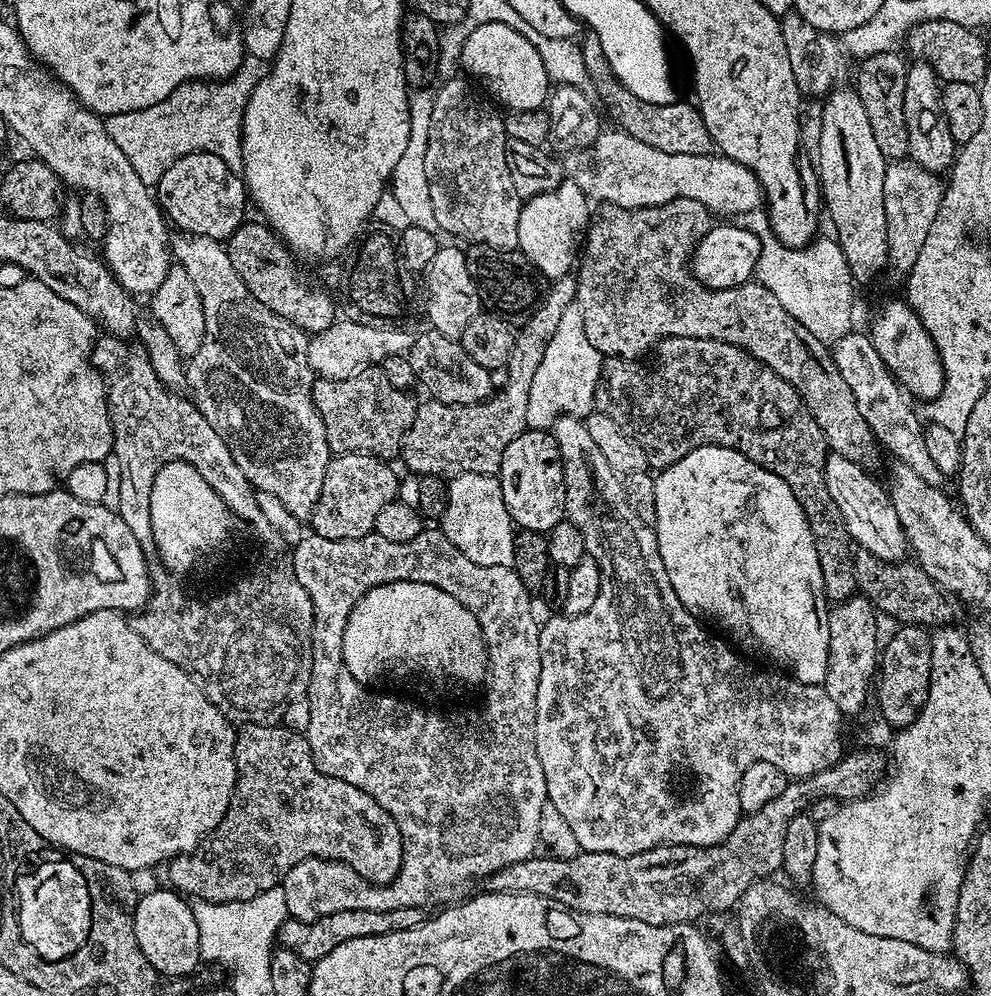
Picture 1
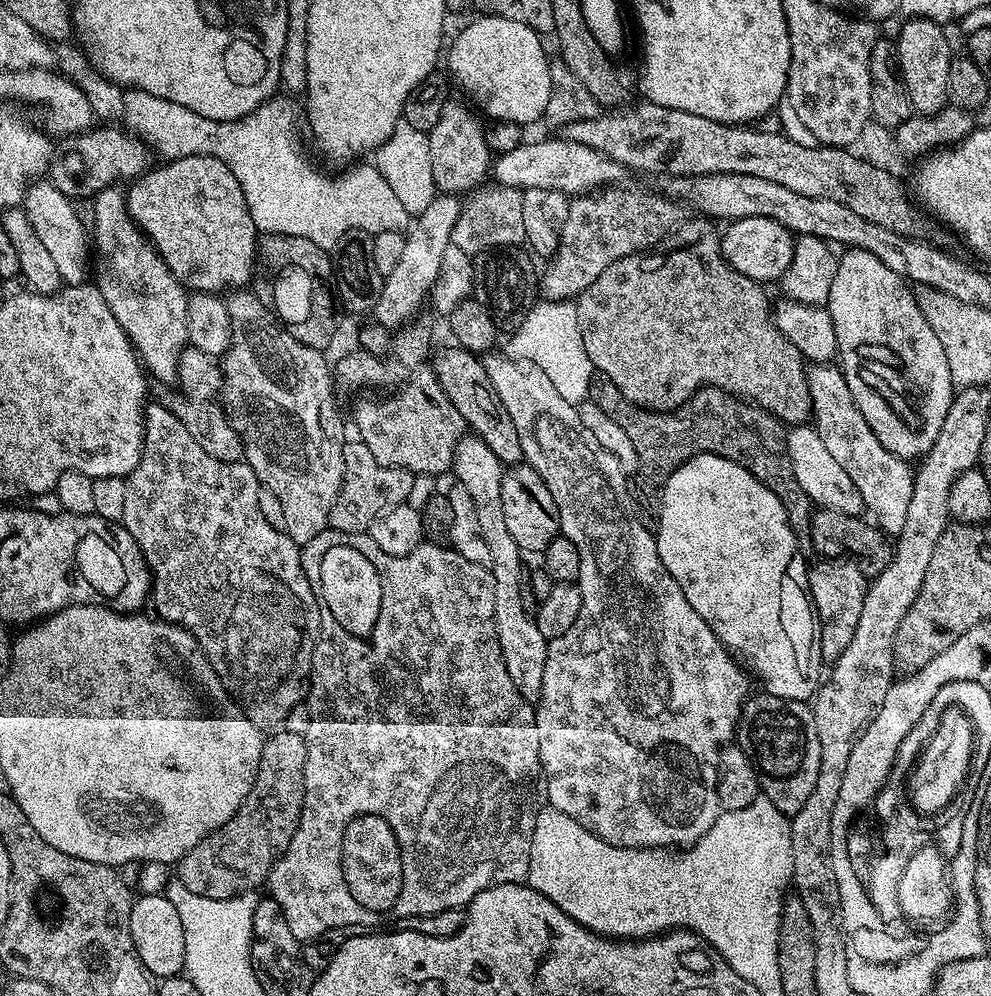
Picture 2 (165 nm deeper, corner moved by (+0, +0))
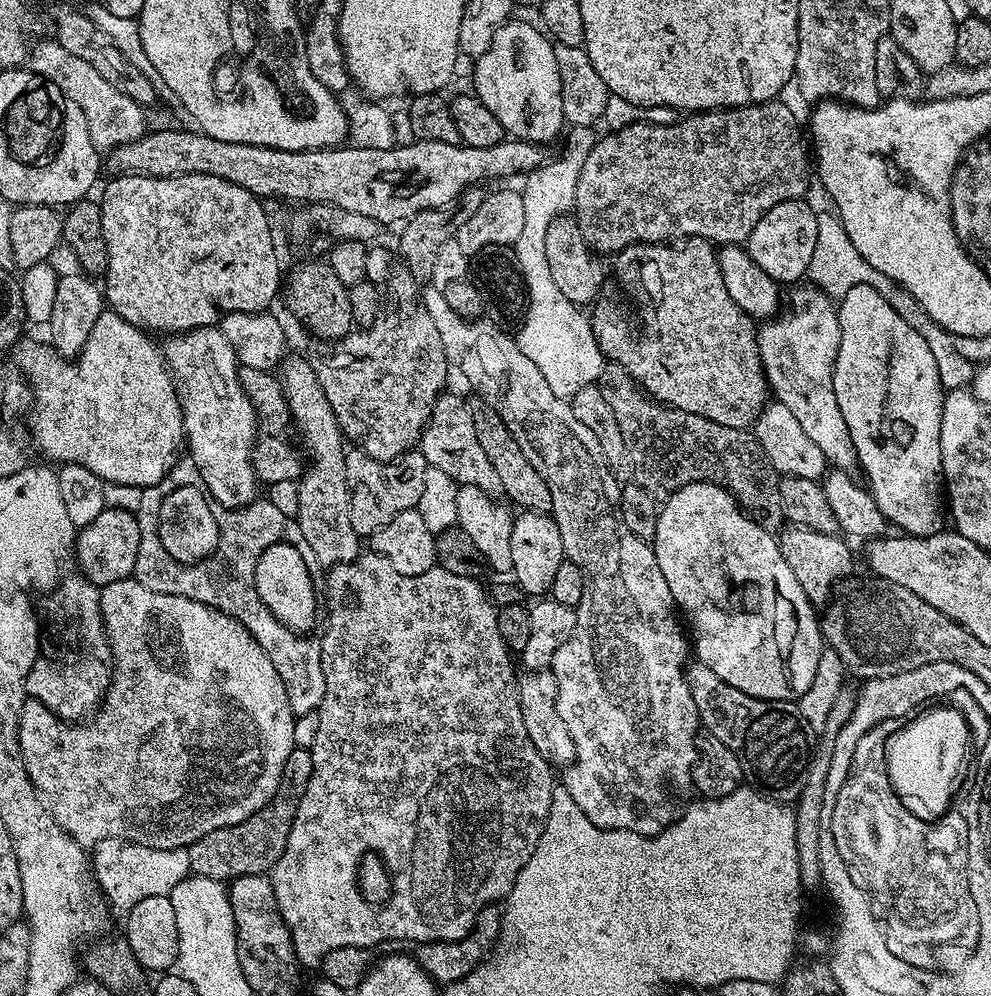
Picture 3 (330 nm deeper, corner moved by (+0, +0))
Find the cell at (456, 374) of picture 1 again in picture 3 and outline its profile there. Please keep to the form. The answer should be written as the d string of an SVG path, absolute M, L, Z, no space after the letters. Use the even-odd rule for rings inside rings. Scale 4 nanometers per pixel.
M472 394L472 397L469 395L466 403L469 410L472 411L474 426L478 430L478 442L482 446L482 451L485 452L486 458L490 458L490 466L494 466L494 471L498 474L500 492L503 495L508 495L509 498L507 497L507 499L517 509L527 512L551 513L552 499L550 498L548 483L544 481L542 474L538 474L538 470L534 470L534 466L530 466L526 454L522 454L522 446L518 446L514 434L510 434L505 428L499 414L479 395Z

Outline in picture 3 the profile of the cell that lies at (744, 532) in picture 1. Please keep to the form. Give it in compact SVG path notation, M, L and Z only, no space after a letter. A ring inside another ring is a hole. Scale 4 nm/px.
M703 480L682 486L667 497L660 508L654 547L658 566L662 566L662 575L666 578L666 586L670 586L670 594L676 599L679 611L690 629L690 644L694 649L695 659L699 663L710 666L710 670L714 670L714 674L718 674L722 682L754 698L796 702L806 694L806 690L810 690L810 682L814 682L814 674L818 670L818 658L822 651L817 609L809 602L806 590L798 586L798 578L794 578L794 570L790 570L786 558L782 558L777 537L763 528L757 520L752 519L722 485Z

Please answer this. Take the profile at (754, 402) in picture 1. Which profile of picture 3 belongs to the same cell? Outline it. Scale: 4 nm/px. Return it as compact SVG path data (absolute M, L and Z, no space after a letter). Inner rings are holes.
M605 363L598 387L606 402L610 402L610 410L614 410L618 430L622 430L632 463L631 479L642 490L657 498L667 498L682 486L708 480L722 485L768 532L776 534L785 527L780 476L749 429L722 426L710 422L710 418L654 402L620 364Z

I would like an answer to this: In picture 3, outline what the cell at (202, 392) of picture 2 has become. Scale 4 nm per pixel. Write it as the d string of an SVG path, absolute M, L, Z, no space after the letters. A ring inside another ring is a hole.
M241 367L240 381L250 398L250 402L256 407L257 438L252 454L252 465L256 468L257 477L268 486L287 479L296 480L303 473L306 460L301 449L299 447L296 449L288 441L290 413L279 379L269 370ZM299 451L302 457L300 457Z

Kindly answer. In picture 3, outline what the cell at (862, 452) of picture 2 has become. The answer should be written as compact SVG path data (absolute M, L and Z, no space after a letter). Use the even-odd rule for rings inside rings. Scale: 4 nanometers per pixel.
M796 286L791 289L791 292L793 291L792 305L788 309L785 307L775 318L769 319L767 322L759 325L756 333L756 342L758 344L758 354L762 358L764 377L768 380L771 395L782 406L786 406L786 410L790 410L790 414L794 414L794 418L798 418L798 423L802 425L802 430L806 430L808 437L818 445L818 450L822 450L822 454L828 460L829 465L833 469L840 469L851 473L857 467L856 451L854 450L854 442L850 438L850 430L846 430L846 422L842 418L842 410L838 410L838 398L834 394L834 362L838 358L838 346L840 345L840 327L838 326L838 314L836 313L837 305L834 303L832 297L820 291L815 286L807 286L808 288L800 287L804 286Z

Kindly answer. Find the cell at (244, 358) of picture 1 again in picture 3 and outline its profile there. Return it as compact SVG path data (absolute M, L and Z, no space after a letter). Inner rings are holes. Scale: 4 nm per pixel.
M303 355L292 356L279 365L278 379L284 397L288 403L294 428L300 431L304 439L303 447L308 447L310 459L299 477L297 490L298 506L294 517L302 530L302 538L310 542L310 550L314 560L323 566L348 564L361 555L361 537L356 535L354 526L350 526L350 494L346 482L346 451L342 437L342 429L334 418L334 410L330 410L330 402L326 402L326 394L322 394L322 386L316 381L314 370Z

